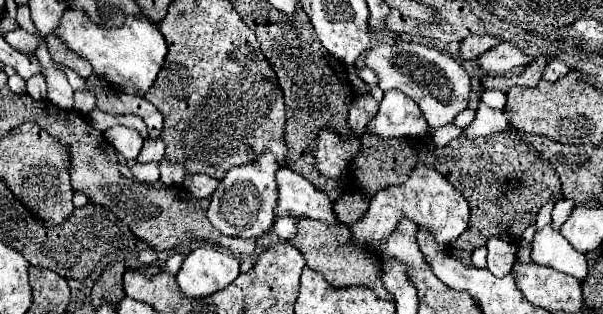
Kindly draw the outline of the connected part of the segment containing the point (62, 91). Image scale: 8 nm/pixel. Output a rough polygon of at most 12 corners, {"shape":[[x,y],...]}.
{"shape":[[39,45],[35,55],[47,79],[47,99],[73,109],[73,89],[63,71]]}

